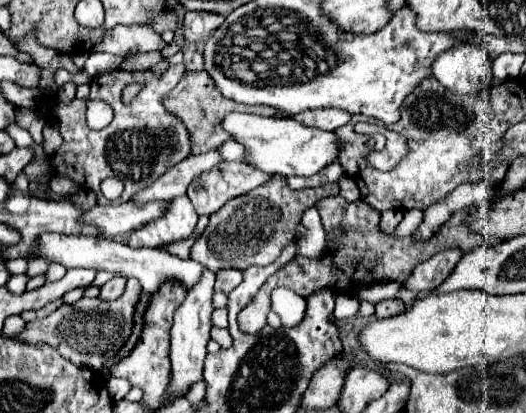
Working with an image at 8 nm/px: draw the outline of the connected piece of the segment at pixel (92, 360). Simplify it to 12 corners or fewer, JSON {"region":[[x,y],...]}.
{"region":[[141,285],[83,297],[17,337],[99,371],[131,335]]}

